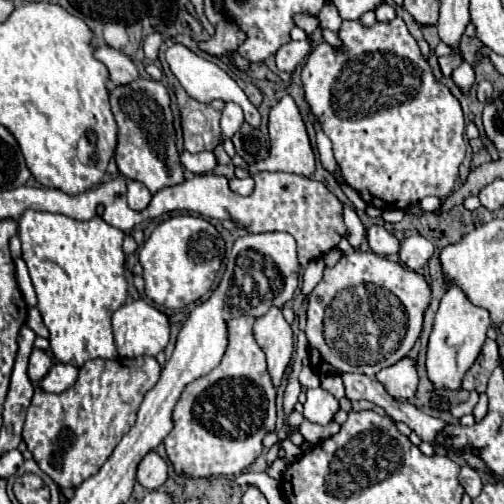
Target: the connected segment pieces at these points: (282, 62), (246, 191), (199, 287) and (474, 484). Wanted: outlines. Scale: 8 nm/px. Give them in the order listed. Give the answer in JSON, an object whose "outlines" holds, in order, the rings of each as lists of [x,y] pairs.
{"outlines":[[[[304,39],[304,41],[290,41],[286,45],[282,45],[276,53],[276,65],[280,71],[292,73],[296,69],[298,63],[302,63],[302,59],[310,53],[312,49],[312,41]]],[[[246,177],[246,179],[230,179],[230,189],[238,195],[250,195],[254,191],[254,179]]],[[[178,215],[160,223],[140,249],[138,261],[144,269],[146,297],[166,309],[182,309],[204,297],[224,259],[224,239],[214,225],[200,217]]],[[[464,465],[462,469],[460,469],[460,485],[464,487],[464,493],[466,495],[470,495],[472,499],[476,497],[476,495],[480,495],[480,491],[482,491],[482,481],[480,481],[480,475],[472,469],[472,467],[468,467],[468,465]]]]}

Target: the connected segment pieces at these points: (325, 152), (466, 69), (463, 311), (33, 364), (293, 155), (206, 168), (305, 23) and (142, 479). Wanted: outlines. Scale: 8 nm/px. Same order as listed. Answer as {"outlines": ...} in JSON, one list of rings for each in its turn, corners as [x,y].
{"outlines":[[[[311,111],[309,112],[308,117],[316,131],[317,148],[320,155],[320,161],[323,167],[333,175],[337,182],[339,183],[344,182],[340,168],[338,167],[336,160],[334,158],[332,143],[330,139],[327,137],[324,131],[322,131],[320,124],[316,122],[316,119],[314,115],[312,115]]],[[[464,61],[458,69],[454,69],[452,77],[454,77],[454,83],[466,93],[472,87],[472,83],[474,83],[474,69],[472,69],[472,65],[468,65]]],[[[452,285],[438,307],[434,327],[428,339],[428,357],[426,357],[426,369],[428,377],[434,385],[434,389],[460,389],[464,373],[472,367],[476,361],[484,339],[486,339],[486,329],[492,325],[490,313],[478,305],[474,305],[460,287]]],[[[34,349],[32,355],[30,355],[30,367],[28,367],[28,377],[30,377],[30,381],[32,381],[34,385],[38,385],[40,379],[44,379],[44,375],[48,373],[50,365],[52,365],[50,355],[48,355],[46,351],[42,351],[42,349]]],[[[284,95],[272,109],[270,109],[270,119],[268,119],[268,131],[270,131],[270,157],[248,164],[246,169],[253,175],[261,171],[286,171],[286,173],[296,173],[302,177],[310,177],[316,169],[316,159],[310,147],[310,139],[304,127],[304,121],[300,117],[300,111],[290,95]]],[[[182,151],[180,153],[180,161],[182,165],[192,171],[194,175],[206,175],[206,173],[212,173],[214,167],[216,167],[216,159],[212,153],[188,153],[188,151]]],[[[294,15],[294,23],[302,27],[304,31],[314,31],[318,29],[318,19],[312,15]]],[[[150,451],[138,465],[138,475],[136,475],[138,483],[144,485],[146,489],[158,489],[164,485],[164,481],[168,479],[168,463],[156,453]]]]}

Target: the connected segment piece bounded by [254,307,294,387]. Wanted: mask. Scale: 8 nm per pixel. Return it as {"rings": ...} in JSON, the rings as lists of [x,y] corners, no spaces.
{"rings":[[[272,307],[266,315],[256,319],[254,337],[266,353],[268,373],[272,377],[274,387],[278,387],[294,351],[292,327],[284,321],[282,311],[278,307]]]}

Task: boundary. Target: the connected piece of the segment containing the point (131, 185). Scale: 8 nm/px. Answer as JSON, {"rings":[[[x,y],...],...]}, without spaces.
{"rings":[[[128,181],[128,207],[134,211],[142,211],[144,207],[148,207],[152,199],[152,193],[146,189],[146,185],[142,185],[140,181]]]}

